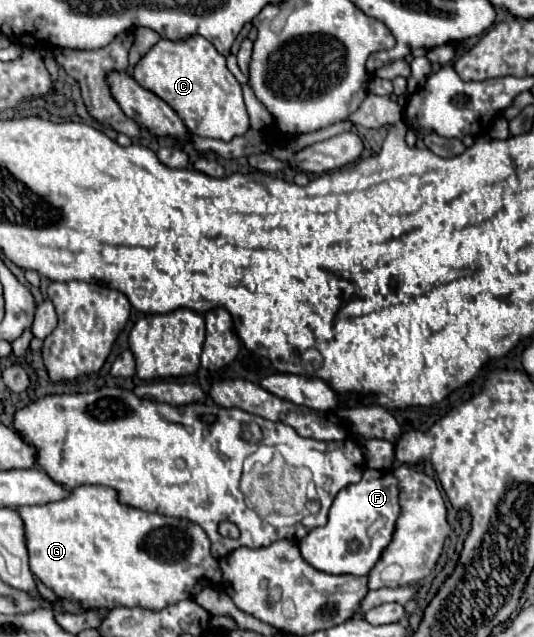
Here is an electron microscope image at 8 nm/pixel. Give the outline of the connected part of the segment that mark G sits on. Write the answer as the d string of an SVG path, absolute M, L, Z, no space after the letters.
M82 485L76 487L68 499L46 505L18 507L18 513L26 525L32 573L46 587L50 587L56 597L80 601L84 609L112 609L124 605L158 611L174 605L176 601L194 599L204 587L220 581L218 559L212 557L210 539L204 539L204 529L200 525L188 519L182 521L124 505L118 501L116 489L102 485Z

